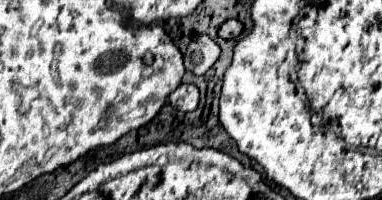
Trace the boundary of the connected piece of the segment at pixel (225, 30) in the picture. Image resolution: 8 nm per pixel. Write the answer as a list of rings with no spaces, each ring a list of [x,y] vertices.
[[[227,20],[227,22],[223,22],[223,24],[219,26],[217,36],[229,40],[229,38],[237,38],[241,32],[243,32],[243,24],[239,24],[237,20]]]

